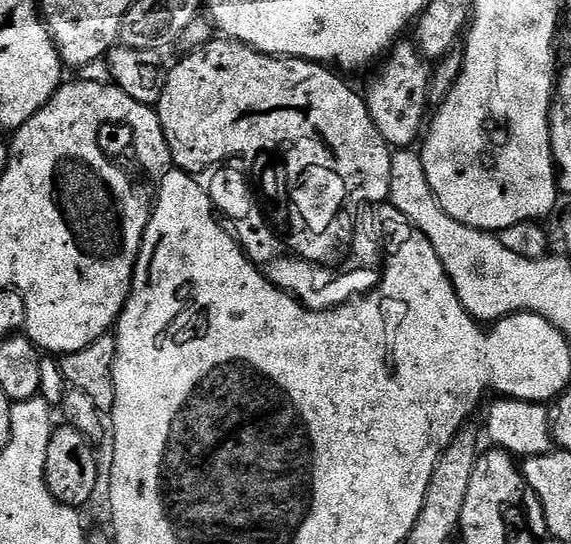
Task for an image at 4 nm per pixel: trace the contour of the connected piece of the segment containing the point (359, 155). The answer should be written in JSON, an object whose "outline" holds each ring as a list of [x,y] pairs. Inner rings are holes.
{"outline":[[[213,38],[199,48],[189,51],[189,56],[184,56],[172,69],[167,69],[160,88],[160,100],[154,105],[158,118],[162,122],[162,130],[166,134],[168,154],[171,163],[181,172],[200,174],[203,168],[211,164],[220,164],[223,160],[235,161],[235,152],[256,152],[256,148],[268,148],[268,144],[296,144],[296,140],[316,140],[317,146],[326,150],[326,164],[335,170],[338,177],[345,182],[345,190],[352,200],[364,200],[365,205],[380,206],[388,200],[390,194],[390,162],[393,149],[384,141],[374,118],[368,109],[368,101],[360,96],[343,80],[343,75],[337,74],[331,67],[317,64],[314,60],[302,60],[295,56],[267,56],[265,52],[257,52],[255,48],[249,48],[247,44],[240,44],[237,40],[227,38]]]}

